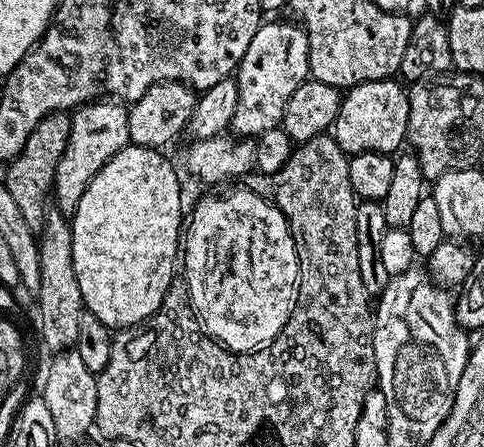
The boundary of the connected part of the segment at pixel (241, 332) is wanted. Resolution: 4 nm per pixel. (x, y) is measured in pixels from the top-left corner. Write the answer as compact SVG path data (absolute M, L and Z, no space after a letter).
M243 187L228 195L216 199L206 199L200 202L193 215L192 223L188 225L190 233L188 239L184 241L182 253L182 266L184 265L184 278L189 285L189 295L191 310L205 329L206 333L217 342L221 343L227 350L235 351L238 354L253 353L263 347L268 347L272 340L284 329L284 325L289 321L290 314L294 311L294 305L298 302L298 250L294 244L294 235L290 232L290 225L286 218L282 216L282 210L269 199L262 199L254 191Z

